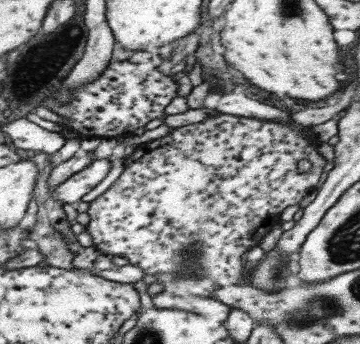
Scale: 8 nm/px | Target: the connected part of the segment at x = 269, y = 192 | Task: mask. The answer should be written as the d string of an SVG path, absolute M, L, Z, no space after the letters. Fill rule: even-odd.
M219 113L205 118L203 122L195 124L186 124L185 126L172 129L169 134L163 135L155 140L147 141L137 145L133 153L124 159L124 170L122 174L114 181L106 192L100 197L89 202L90 208L87 214L91 221L86 226L86 232L94 240L94 246L100 253L121 256L125 261L129 260L128 265L133 268L143 270L144 274L155 274L158 277L157 282L162 282L164 289L175 296L207 296L212 297L212 292L216 288L229 285L247 285L248 274L253 270L254 263L245 261L242 256L249 252L253 246L257 246L277 224L280 224L280 216L283 211L292 205L299 204L309 192L313 191L319 180L325 177L324 168L325 158L317 151L319 141L312 131L303 131L300 133L293 125L287 123L278 123L261 120L258 118L247 118ZM299 160L309 160L312 169L307 173L297 171L297 162Z

